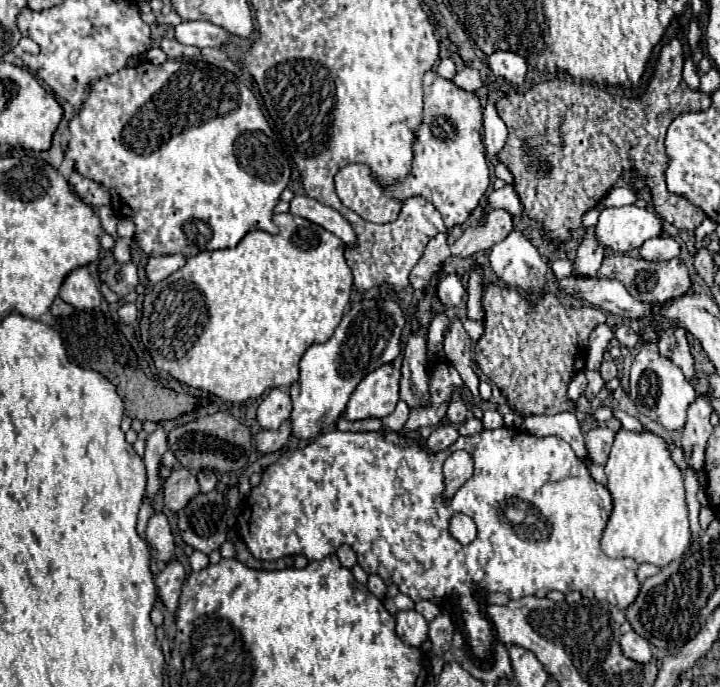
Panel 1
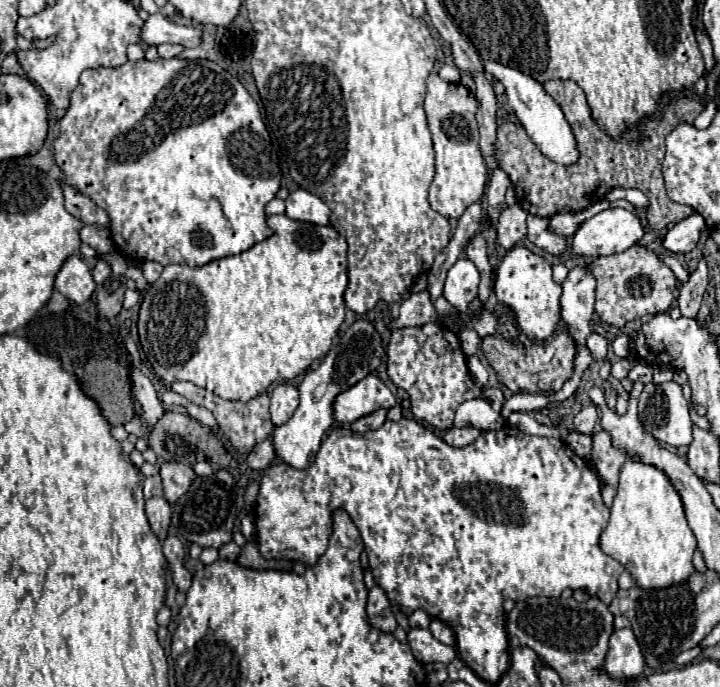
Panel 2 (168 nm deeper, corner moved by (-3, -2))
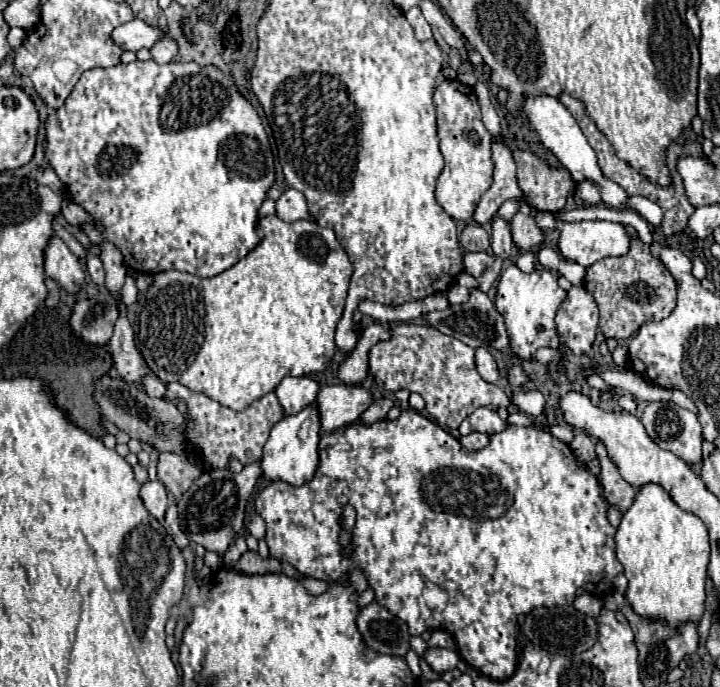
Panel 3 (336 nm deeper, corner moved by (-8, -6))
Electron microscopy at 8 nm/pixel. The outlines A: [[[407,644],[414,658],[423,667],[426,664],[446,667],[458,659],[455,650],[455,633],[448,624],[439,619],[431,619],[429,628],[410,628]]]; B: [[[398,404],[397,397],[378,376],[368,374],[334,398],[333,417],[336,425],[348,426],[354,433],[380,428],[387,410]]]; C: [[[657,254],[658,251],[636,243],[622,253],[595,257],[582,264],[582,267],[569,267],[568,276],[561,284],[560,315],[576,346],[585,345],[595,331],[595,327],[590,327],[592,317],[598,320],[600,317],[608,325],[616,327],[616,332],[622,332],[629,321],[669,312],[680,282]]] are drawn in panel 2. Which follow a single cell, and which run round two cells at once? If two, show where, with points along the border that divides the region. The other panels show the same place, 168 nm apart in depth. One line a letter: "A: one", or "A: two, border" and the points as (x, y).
A: two, border (429, 628), (428, 630), (436, 638), (454, 646)
B: two, border (387, 409), (381, 407), (357, 418), (347, 425)
C: two, border (585, 264), (596, 284), (594, 290), (594, 313), (596, 316)

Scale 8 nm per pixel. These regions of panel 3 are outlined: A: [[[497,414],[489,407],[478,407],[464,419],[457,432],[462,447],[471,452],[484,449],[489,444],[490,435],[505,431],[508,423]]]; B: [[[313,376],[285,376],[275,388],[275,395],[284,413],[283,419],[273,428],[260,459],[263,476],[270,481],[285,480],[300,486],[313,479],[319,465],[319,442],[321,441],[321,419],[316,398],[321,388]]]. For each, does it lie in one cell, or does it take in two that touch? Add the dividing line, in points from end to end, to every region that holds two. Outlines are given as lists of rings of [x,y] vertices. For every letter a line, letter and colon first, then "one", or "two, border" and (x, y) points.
A: two, border (459, 436), (473, 431), (483, 432), (488, 436)
B: two, border (315, 402), (310, 402), (294, 414), (284, 416)

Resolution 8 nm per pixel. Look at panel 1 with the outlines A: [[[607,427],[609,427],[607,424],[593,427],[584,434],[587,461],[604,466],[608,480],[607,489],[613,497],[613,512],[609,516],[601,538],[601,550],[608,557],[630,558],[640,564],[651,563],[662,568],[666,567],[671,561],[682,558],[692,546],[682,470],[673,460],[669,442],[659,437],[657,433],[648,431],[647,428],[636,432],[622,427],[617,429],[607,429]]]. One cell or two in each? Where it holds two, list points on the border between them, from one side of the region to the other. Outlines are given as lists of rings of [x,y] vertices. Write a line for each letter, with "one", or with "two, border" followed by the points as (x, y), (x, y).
A: two, border (615, 429), (608, 457), (603, 465)

